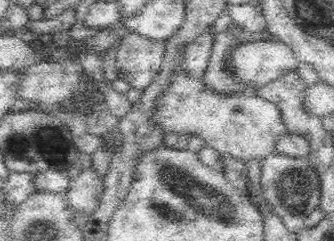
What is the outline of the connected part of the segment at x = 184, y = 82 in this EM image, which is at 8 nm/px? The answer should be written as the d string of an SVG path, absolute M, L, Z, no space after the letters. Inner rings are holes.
M182 59L175 67L171 85L165 87L163 97L155 108L157 111L153 113L153 118L163 130L163 135L171 130L197 134L205 140L205 147L213 148L221 157L229 155L232 163L240 168L246 167L249 161L261 163L267 154L275 154L276 141L287 132L275 104L256 93L217 95L204 88L200 77L195 79L182 73Z

